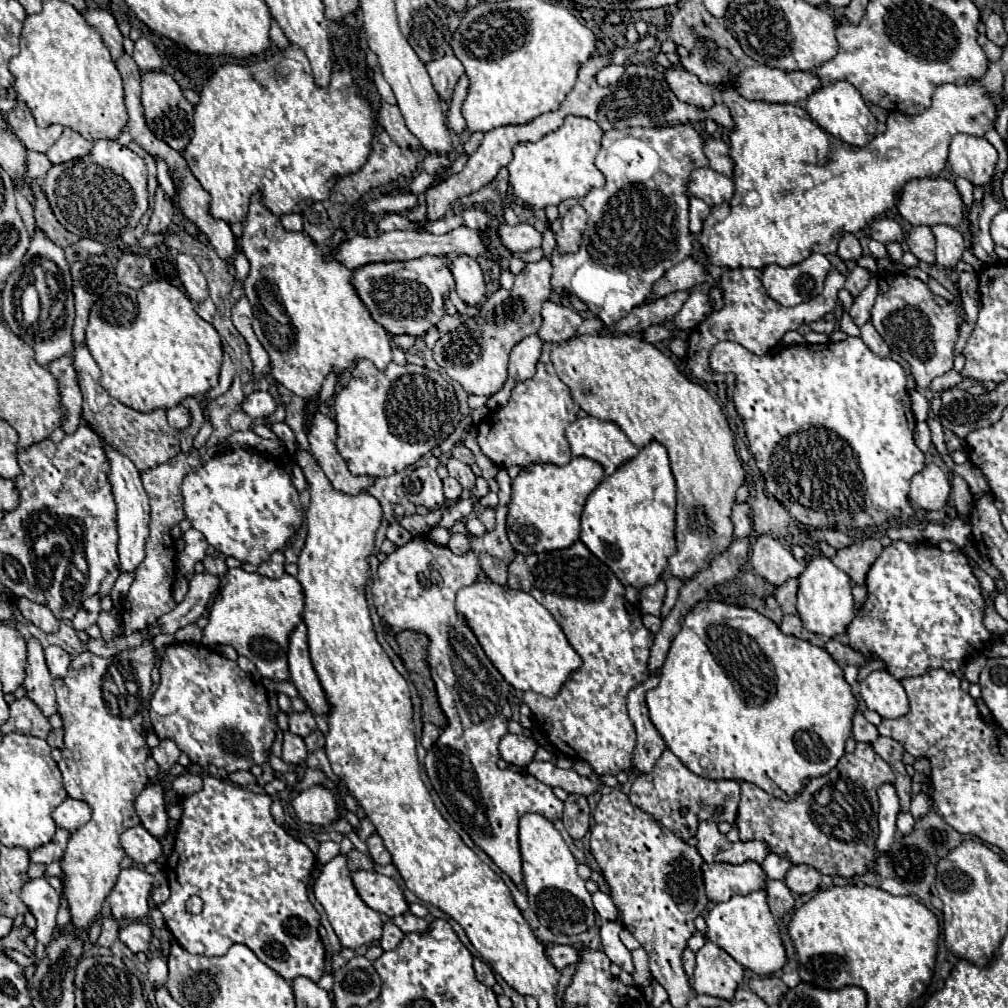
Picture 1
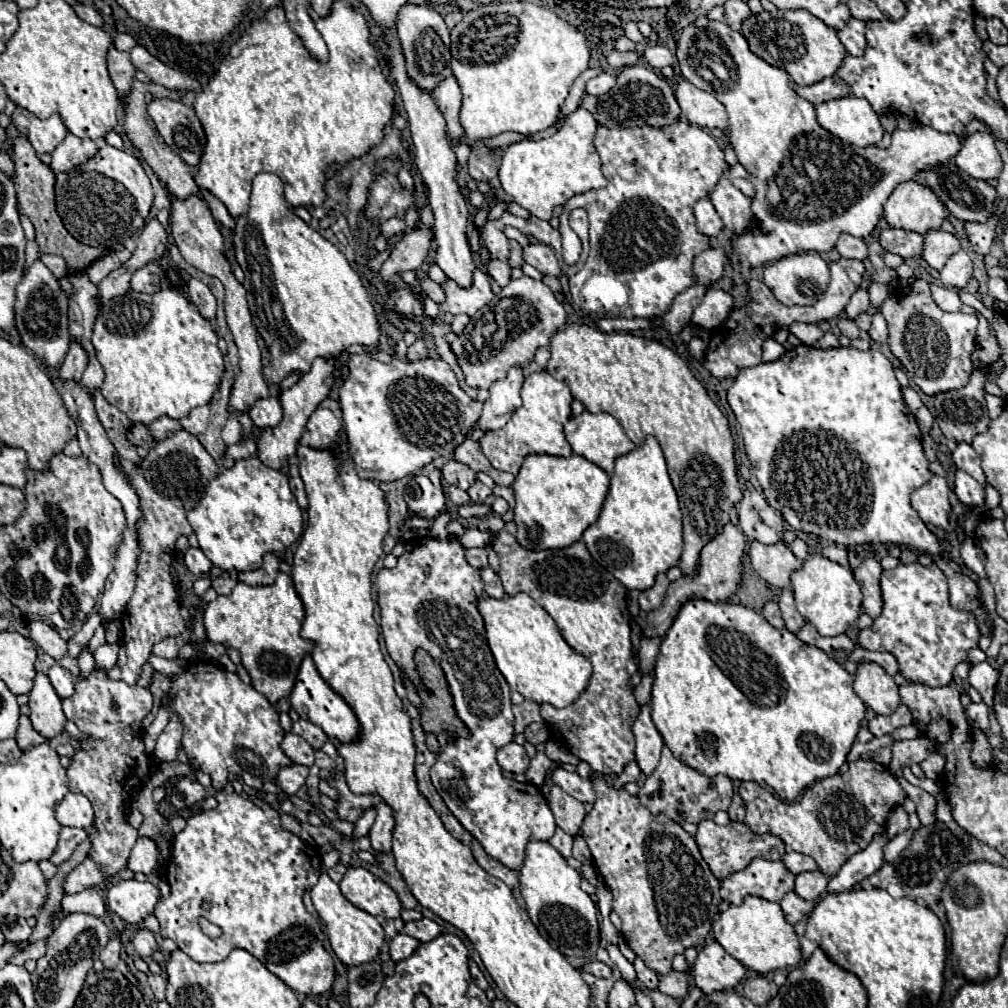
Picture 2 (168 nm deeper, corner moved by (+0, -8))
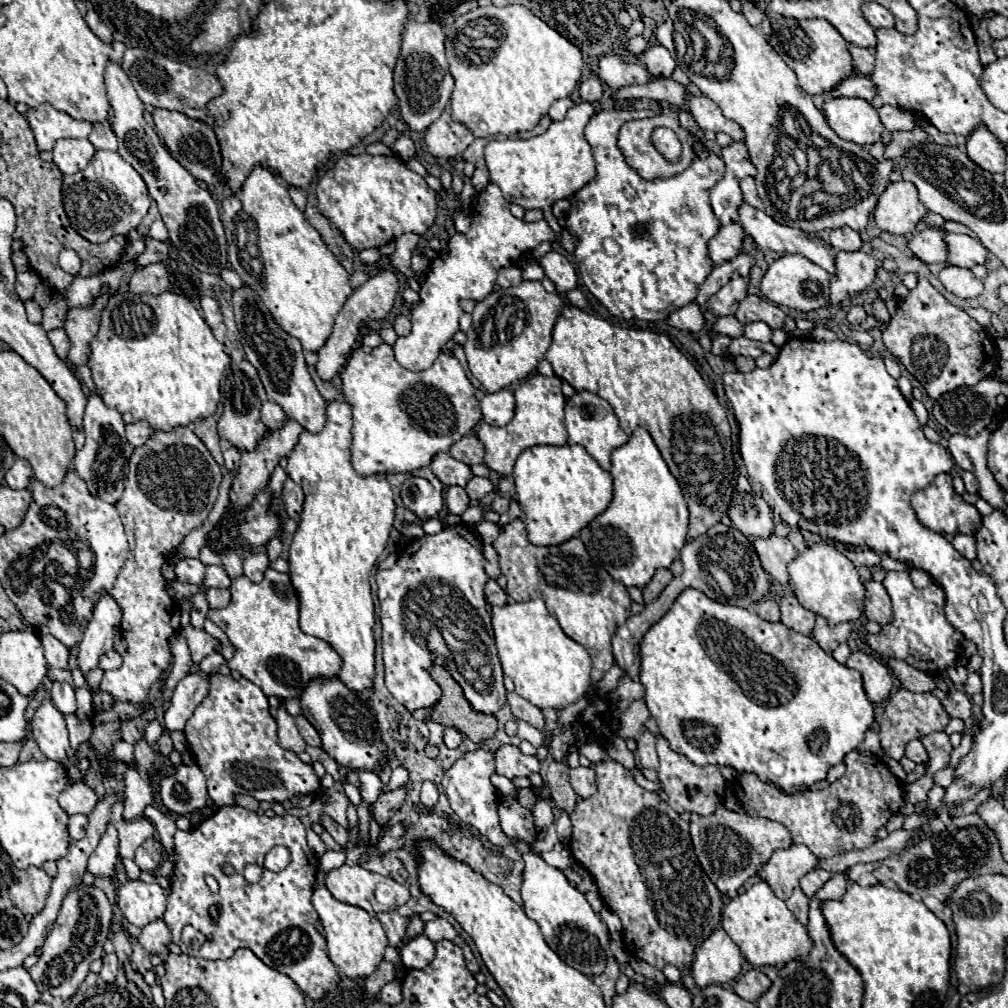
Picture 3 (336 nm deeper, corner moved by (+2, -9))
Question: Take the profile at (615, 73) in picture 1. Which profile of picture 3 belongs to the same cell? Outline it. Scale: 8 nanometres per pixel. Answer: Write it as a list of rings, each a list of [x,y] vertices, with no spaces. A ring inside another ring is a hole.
[[[590,77],[580,83],[580,99],[582,101],[594,103],[602,97],[602,93],[604,93],[604,83],[598,77]]]

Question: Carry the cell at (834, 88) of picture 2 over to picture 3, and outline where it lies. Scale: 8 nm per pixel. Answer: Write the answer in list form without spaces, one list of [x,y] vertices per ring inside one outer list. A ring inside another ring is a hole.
[[[848,77],[848,79],[840,81],[832,91],[828,91],[826,97],[828,99],[832,99],[832,97],[862,97],[866,101],[872,101],[874,93],[876,93],[876,87],[866,77]]]

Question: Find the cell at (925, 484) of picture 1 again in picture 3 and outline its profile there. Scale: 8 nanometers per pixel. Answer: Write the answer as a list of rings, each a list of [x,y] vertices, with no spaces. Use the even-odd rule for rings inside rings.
[[[946,473],[938,475],[928,487],[916,491],[912,495],[912,507],[914,507],[920,523],[940,535],[958,535],[958,533],[974,535],[980,527],[980,521],[982,521],[982,515],[976,511],[976,507],[964,503],[962,497],[954,493],[952,477]]]

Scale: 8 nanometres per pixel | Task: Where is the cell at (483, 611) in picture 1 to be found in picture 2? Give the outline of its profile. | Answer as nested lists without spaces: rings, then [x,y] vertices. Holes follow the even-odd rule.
[[[528,594],[506,596],[502,600],[482,596],[478,610],[486,622],[496,666],[512,690],[518,690],[528,700],[538,704],[548,702],[556,708],[570,706],[586,690],[592,674],[590,660],[566,644],[552,616]]]

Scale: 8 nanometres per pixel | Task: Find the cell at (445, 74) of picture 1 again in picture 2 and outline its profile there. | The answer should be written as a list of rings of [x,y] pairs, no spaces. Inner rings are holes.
[[[454,76],[442,80],[438,84],[438,88],[434,90],[434,102],[438,106],[438,110],[442,112],[444,120],[446,120],[446,134],[458,142],[464,136],[464,128],[458,122],[458,112],[460,112],[460,100],[462,100],[462,92],[458,88],[458,82]]]

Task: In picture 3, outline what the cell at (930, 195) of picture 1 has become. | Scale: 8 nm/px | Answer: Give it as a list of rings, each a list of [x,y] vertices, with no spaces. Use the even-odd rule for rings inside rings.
[[[894,181],[880,195],[874,209],[874,221],[892,235],[908,235],[924,219],[928,209],[918,199],[918,189],[910,181]]]

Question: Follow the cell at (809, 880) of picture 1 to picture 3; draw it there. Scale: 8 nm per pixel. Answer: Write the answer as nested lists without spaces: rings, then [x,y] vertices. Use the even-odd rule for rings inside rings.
[[[814,869],[814,871],[810,871],[810,873],[806,873],[802,879],[800,879],[800,889],[804,891],[804,895],[806,897],[814,897],[816,895],[816,891],[830,879],[832,875],[828,873],[828,871],[824,871],[824,869]]]

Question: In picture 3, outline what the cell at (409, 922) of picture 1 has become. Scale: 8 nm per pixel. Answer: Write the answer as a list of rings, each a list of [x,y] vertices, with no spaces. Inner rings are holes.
[[[434,919],[434,921],[428,921],[424,925],[424,935],[430,939],[430,941],[442,941],[442,939],[450,939],[450,941],[456,941],[458,939],[458,933],[456,929],[446,921],[446,919]]]

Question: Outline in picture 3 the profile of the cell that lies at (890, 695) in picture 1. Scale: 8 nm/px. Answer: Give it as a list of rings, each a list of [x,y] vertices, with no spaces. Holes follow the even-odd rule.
[[[864,651],[852,653],[846,665],[850,669],[856,669],[862,675],[864,691],[866,691],[866,697],[868,697],[870,703],[882,705],[888,699],[890,689],[892,689],[892,675],[886,669],[886,665],[872,659]]]

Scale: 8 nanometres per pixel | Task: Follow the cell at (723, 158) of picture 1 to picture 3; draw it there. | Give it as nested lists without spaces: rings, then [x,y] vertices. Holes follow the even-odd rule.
[[[744,177],[740,181],[740,189],[742,189],[742,195],[744,195],[744,201],[756,209],[760,209],[760,197],[756,193],[756,187],[754,187],[754,179],[752,177]]]

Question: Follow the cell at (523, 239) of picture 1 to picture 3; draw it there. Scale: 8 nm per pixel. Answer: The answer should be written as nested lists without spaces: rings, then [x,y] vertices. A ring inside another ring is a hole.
[[[550,251],[538,259],[538,265],[544,269],[544,275],[556,285],[558,293],[566,293],[578,285],[576,271],[564,255]]]

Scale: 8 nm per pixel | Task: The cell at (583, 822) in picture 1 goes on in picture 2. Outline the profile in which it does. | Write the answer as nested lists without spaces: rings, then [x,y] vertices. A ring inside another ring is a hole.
[[[552,784],[550,788],[550,796],[548,796],[548,806],[554,812],[556,824],[570,836],[576,836],[582,820],[586,816],[584,812],[584,804],[576,798],[572,798],[570,794],[566,794],[562,788],[558,788],[556,784]]]

